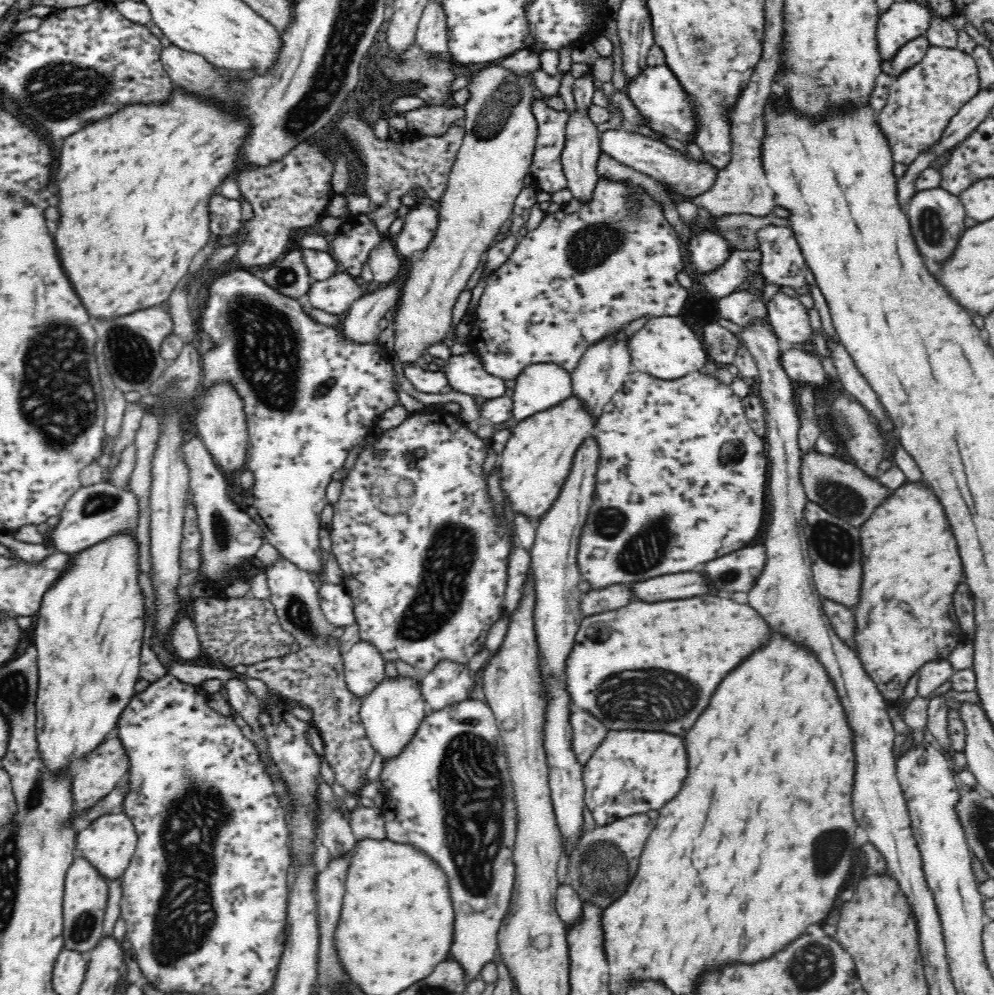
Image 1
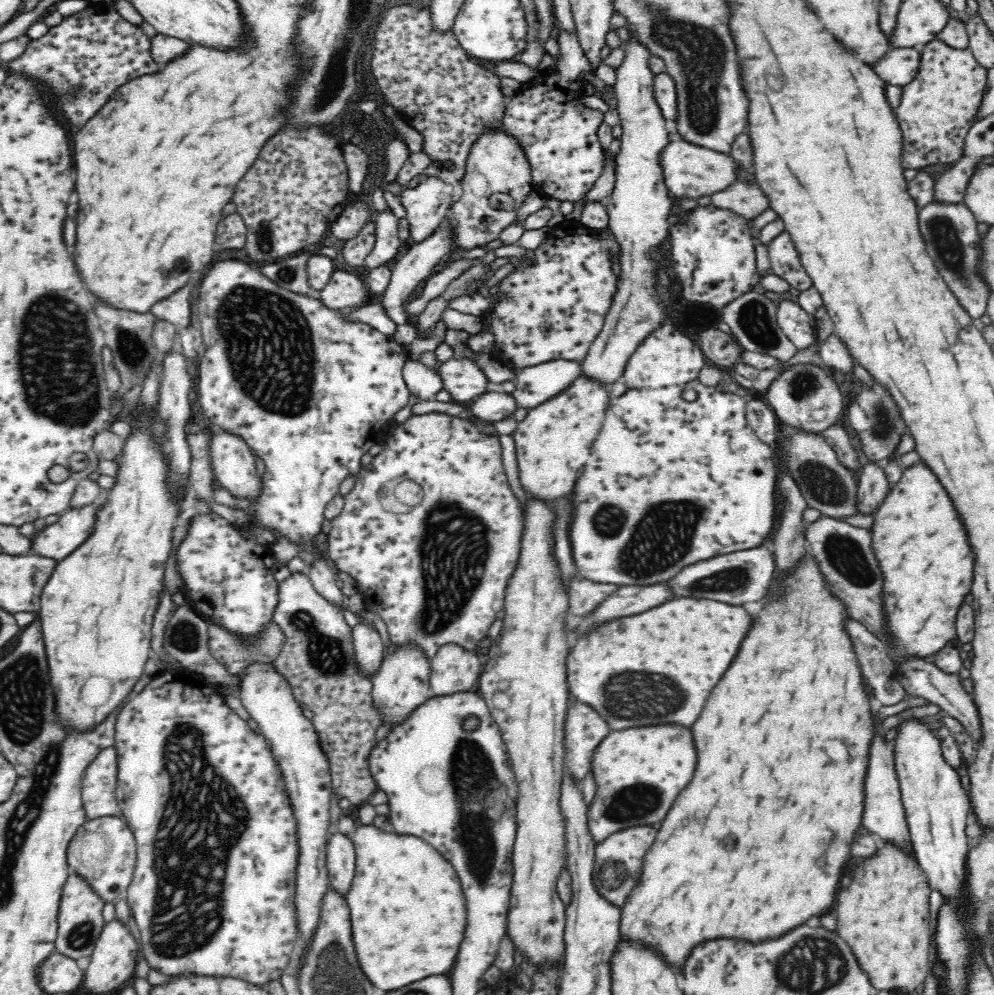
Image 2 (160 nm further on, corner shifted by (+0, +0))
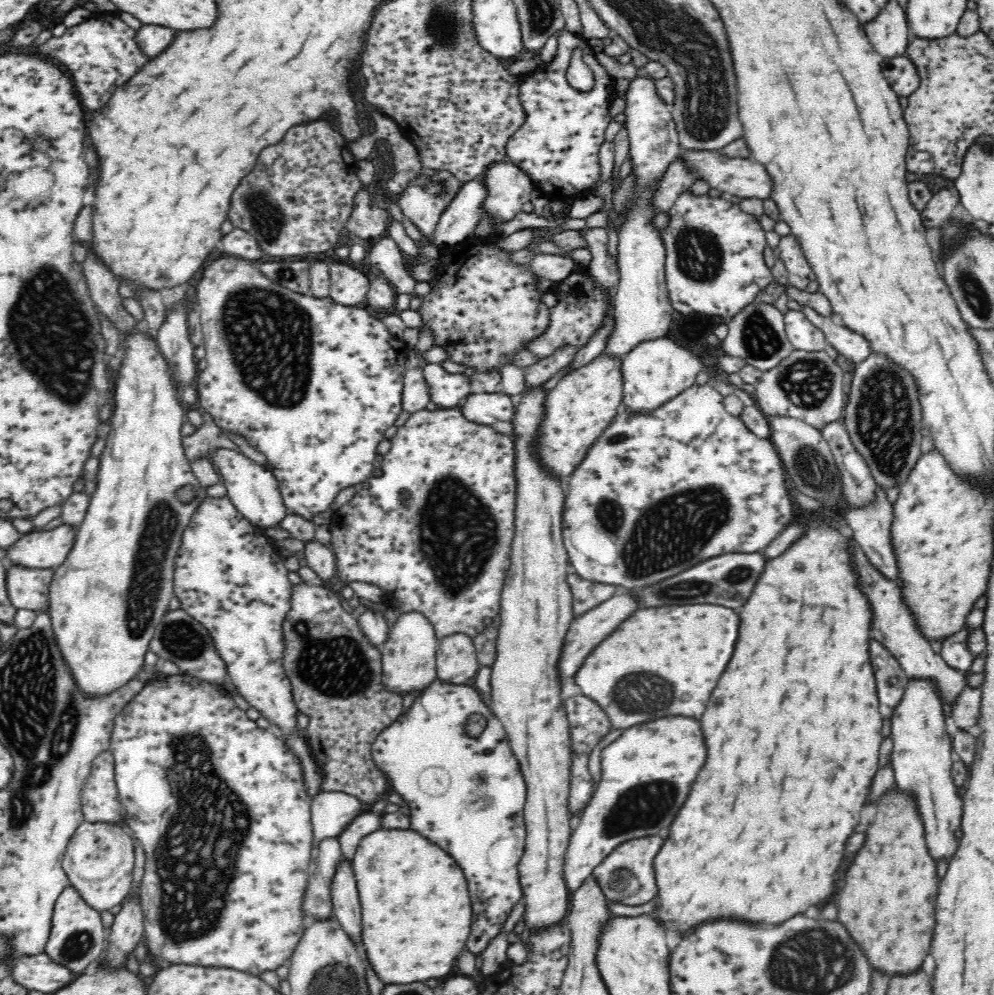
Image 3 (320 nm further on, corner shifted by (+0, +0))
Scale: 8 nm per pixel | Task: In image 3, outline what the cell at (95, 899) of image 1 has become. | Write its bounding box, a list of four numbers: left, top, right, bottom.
[44,887,106,976]

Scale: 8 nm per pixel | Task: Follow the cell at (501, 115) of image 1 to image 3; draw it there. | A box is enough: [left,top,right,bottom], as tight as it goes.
[484,161,534,225]

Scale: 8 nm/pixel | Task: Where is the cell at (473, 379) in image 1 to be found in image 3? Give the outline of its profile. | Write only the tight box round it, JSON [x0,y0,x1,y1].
[423,363,475,409]

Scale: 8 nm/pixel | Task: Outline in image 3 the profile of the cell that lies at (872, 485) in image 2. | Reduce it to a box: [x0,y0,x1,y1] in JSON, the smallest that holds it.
[844,486,900,582]

